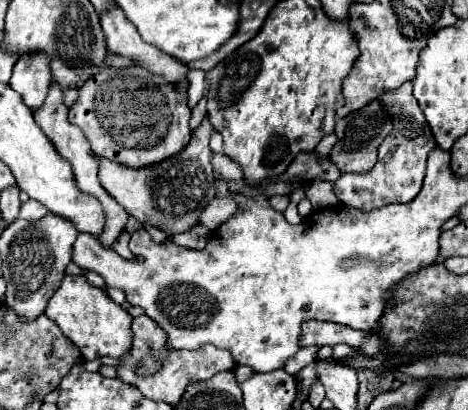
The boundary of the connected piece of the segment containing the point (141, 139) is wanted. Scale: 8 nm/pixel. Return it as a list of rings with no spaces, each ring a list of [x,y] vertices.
[[[141,67],[101,69],[81,89],[75,105],[69,107],[69,121],[79,125],[91,149],[131,169],[159,163],[179,153],[191,139],[191,107],[179,105],[179,95],[163,77]]]

